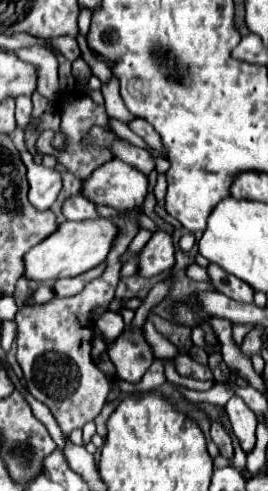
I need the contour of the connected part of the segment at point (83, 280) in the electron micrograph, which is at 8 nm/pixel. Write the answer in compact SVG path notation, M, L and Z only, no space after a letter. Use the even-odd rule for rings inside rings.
M105 262L99 264L99 268L93 268L91 272L85 272L83 276L75 276L75 278L67 278L67 280L57 280L55 286L53 286L55 294L57 296L75 296L75 294L79 294L85 288L87 282L99 278L103 274L103 270L105 270Z

